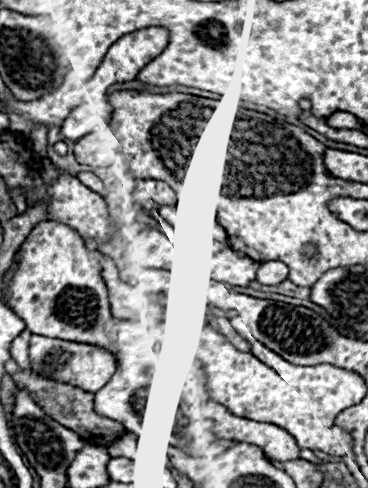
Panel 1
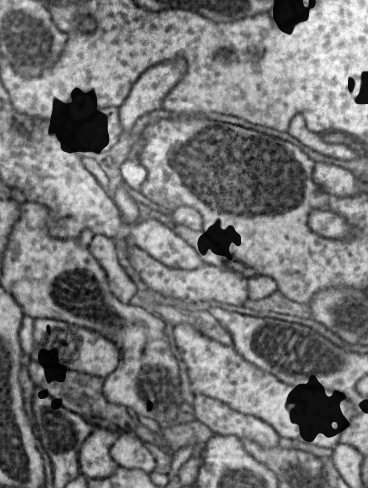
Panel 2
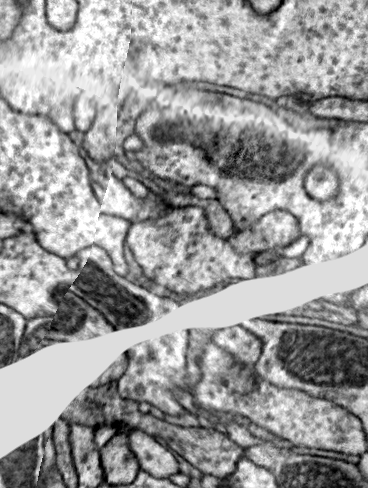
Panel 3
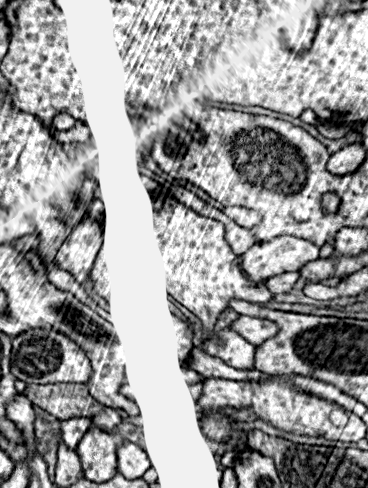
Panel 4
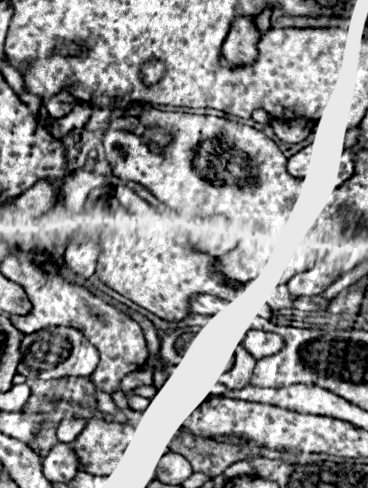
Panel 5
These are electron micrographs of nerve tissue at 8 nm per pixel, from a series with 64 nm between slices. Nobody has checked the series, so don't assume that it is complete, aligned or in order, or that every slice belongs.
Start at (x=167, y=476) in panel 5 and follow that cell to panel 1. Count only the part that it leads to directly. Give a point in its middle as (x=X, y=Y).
(x=123, y=471)

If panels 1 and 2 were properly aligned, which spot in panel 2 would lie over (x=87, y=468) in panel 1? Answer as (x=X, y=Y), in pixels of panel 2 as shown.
(x=96, y=451)

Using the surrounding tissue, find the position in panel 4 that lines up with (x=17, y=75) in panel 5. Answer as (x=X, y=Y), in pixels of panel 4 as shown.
(x=18, y=92)

